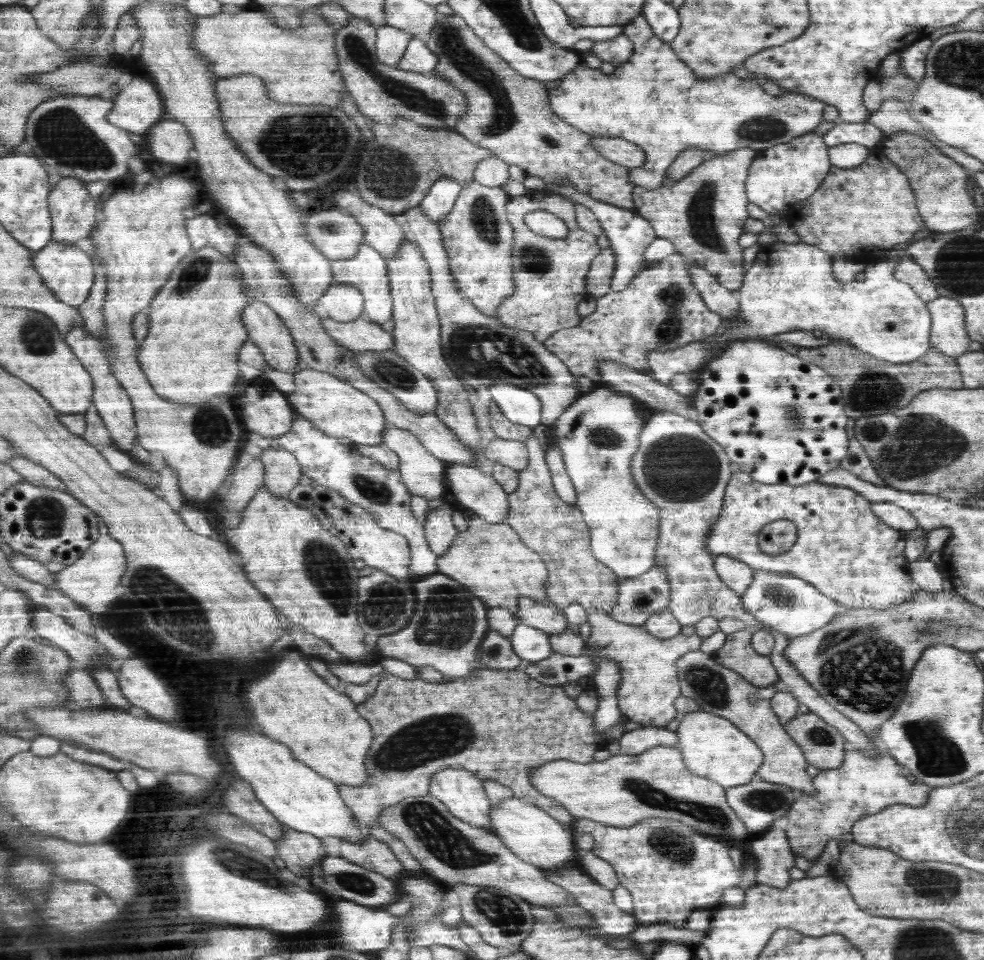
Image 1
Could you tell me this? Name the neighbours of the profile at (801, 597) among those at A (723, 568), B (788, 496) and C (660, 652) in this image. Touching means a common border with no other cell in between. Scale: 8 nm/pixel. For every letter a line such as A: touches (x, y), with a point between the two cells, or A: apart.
A: touches (750, 582)
B: touches (803, 583)
C: apart

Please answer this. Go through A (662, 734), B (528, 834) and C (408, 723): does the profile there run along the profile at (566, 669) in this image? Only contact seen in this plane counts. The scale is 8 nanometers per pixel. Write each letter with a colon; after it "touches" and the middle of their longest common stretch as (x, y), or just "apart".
A: apart
B: apart
C: touches (539, 680)

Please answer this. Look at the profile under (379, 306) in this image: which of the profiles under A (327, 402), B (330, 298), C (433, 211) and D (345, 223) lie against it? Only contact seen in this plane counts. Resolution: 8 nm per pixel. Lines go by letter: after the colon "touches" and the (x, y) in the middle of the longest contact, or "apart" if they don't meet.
A: apart
B: touches (359, 291)
C: apart
D: touches (352, 255)

